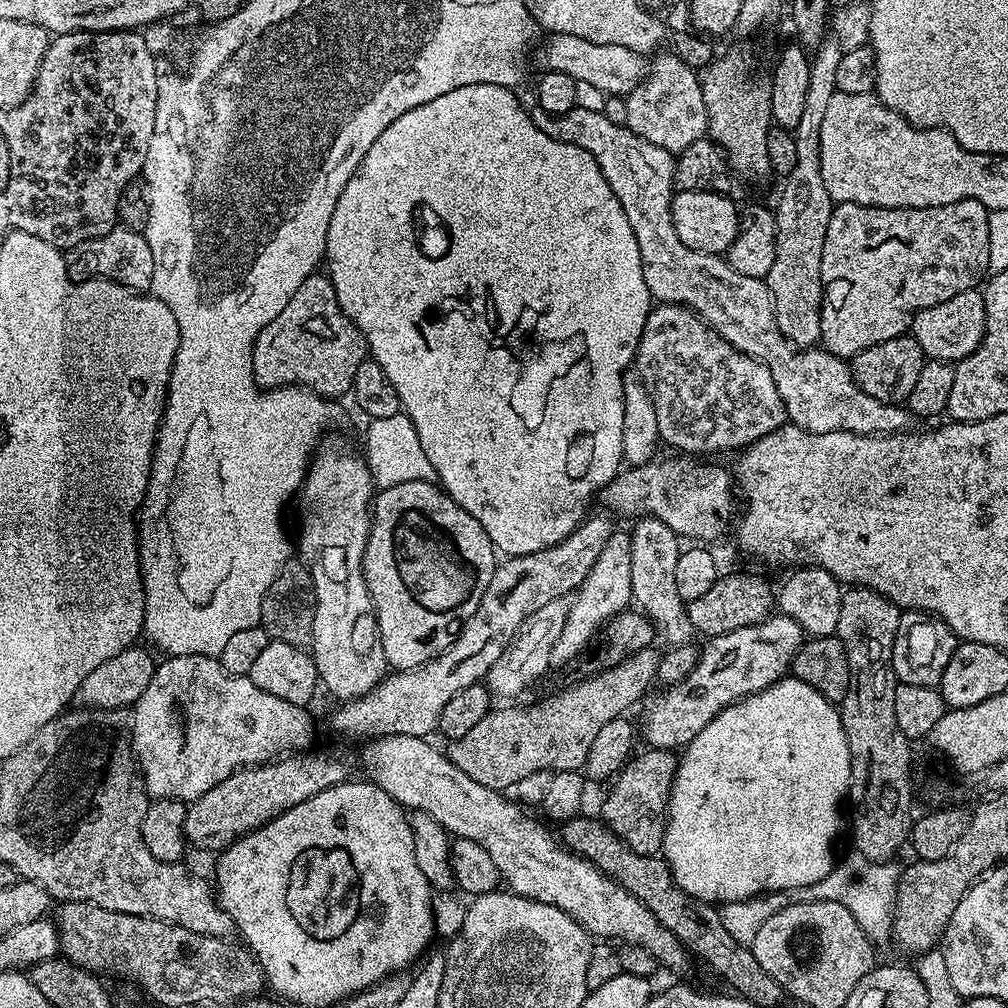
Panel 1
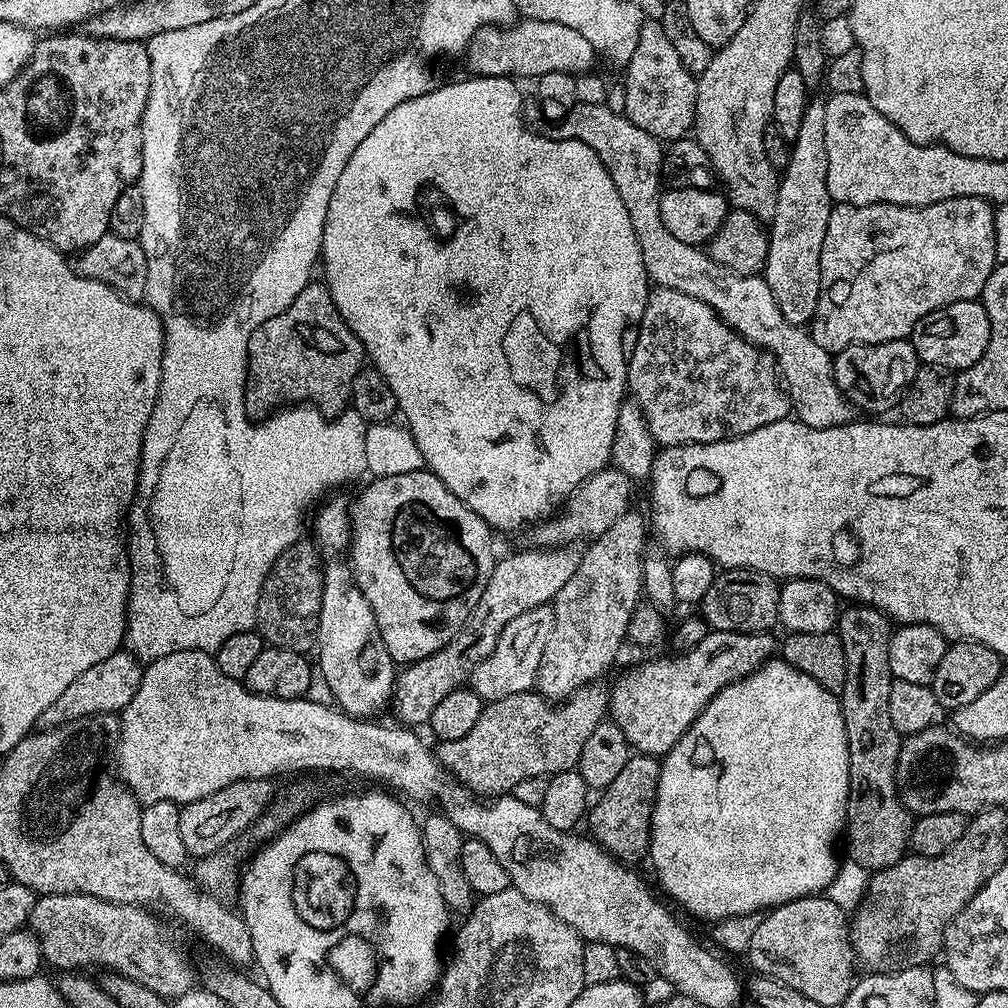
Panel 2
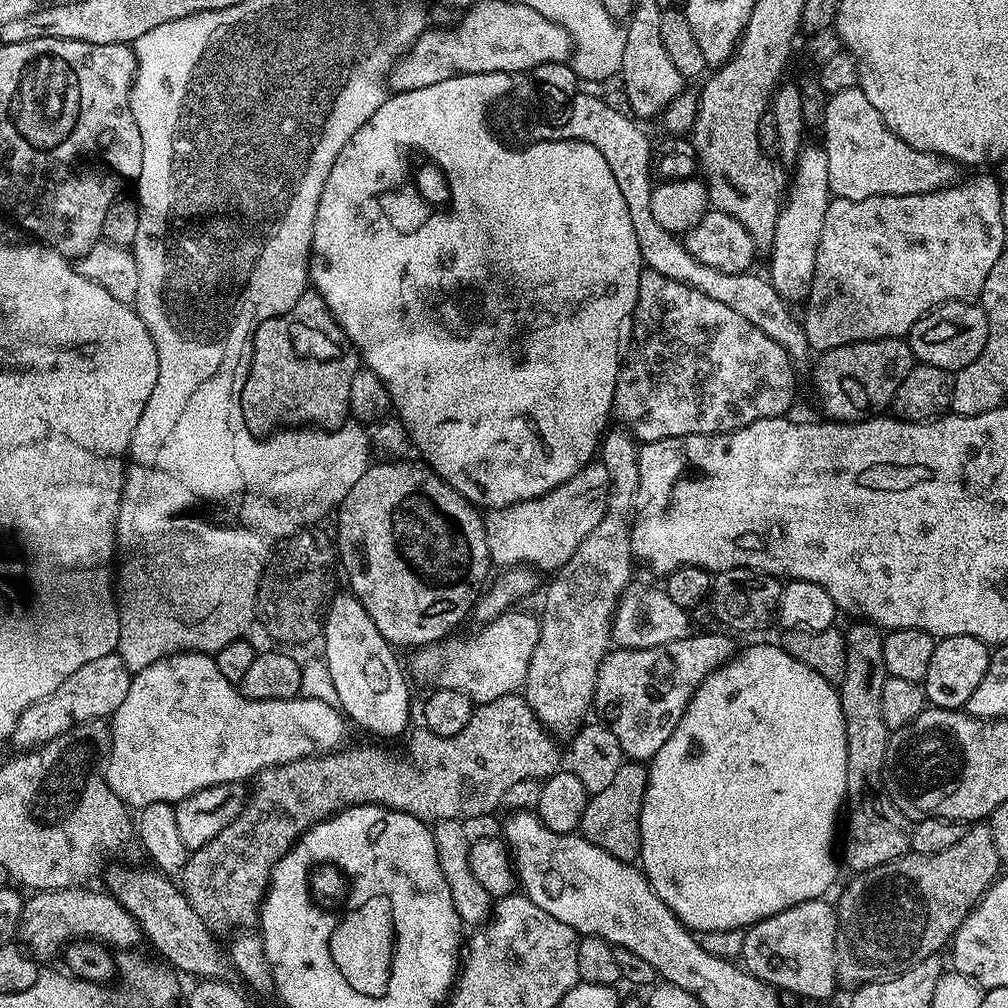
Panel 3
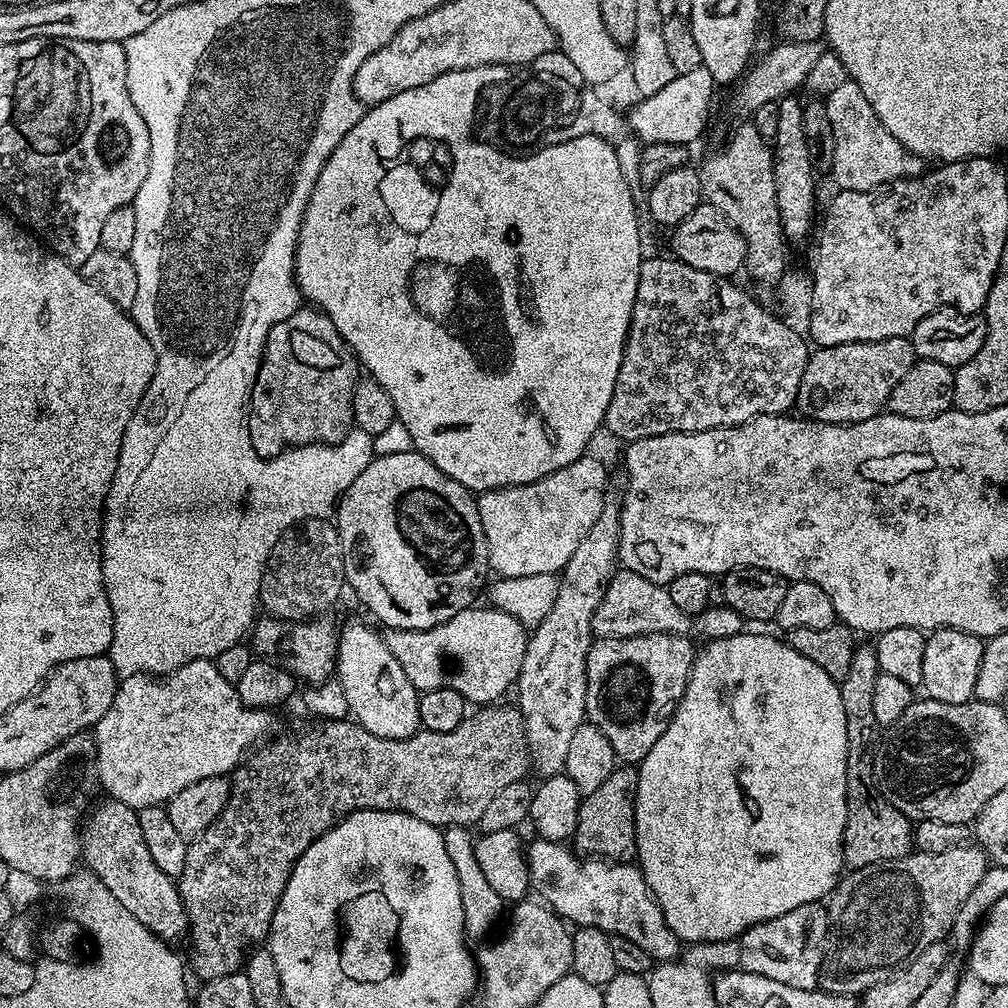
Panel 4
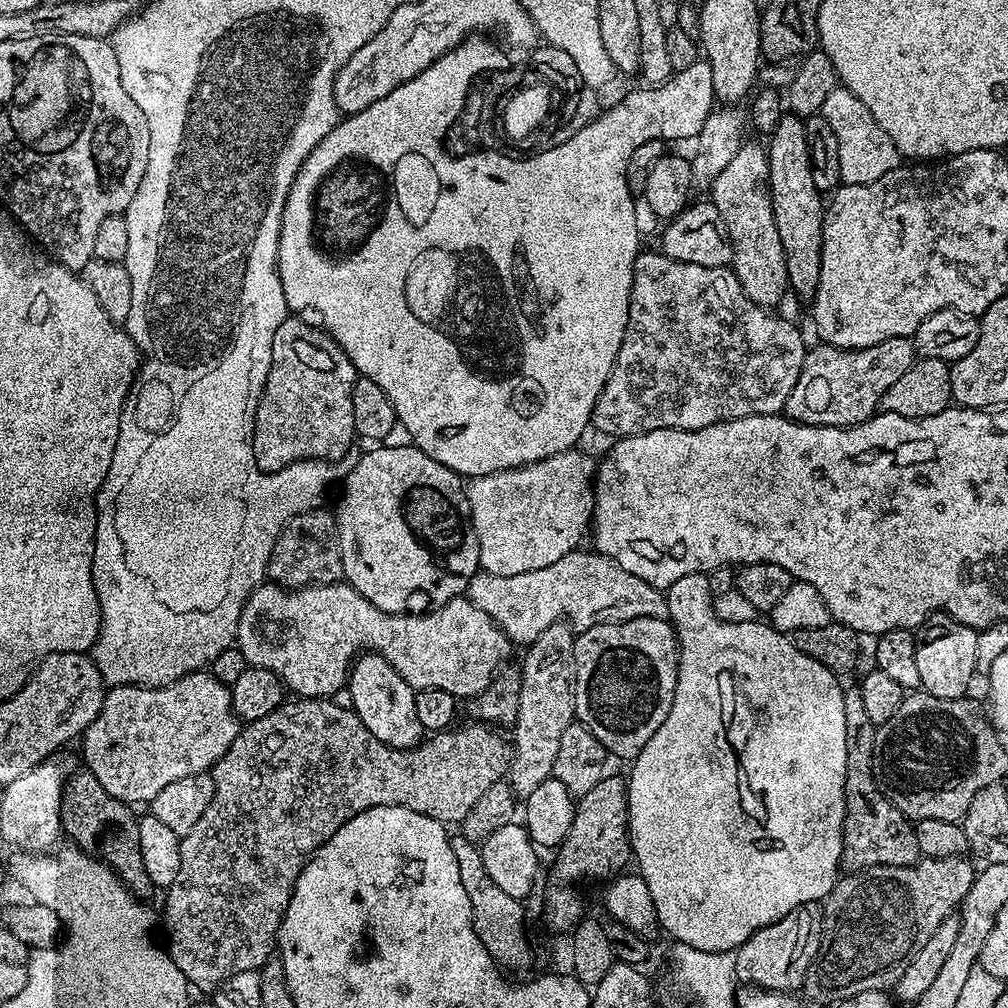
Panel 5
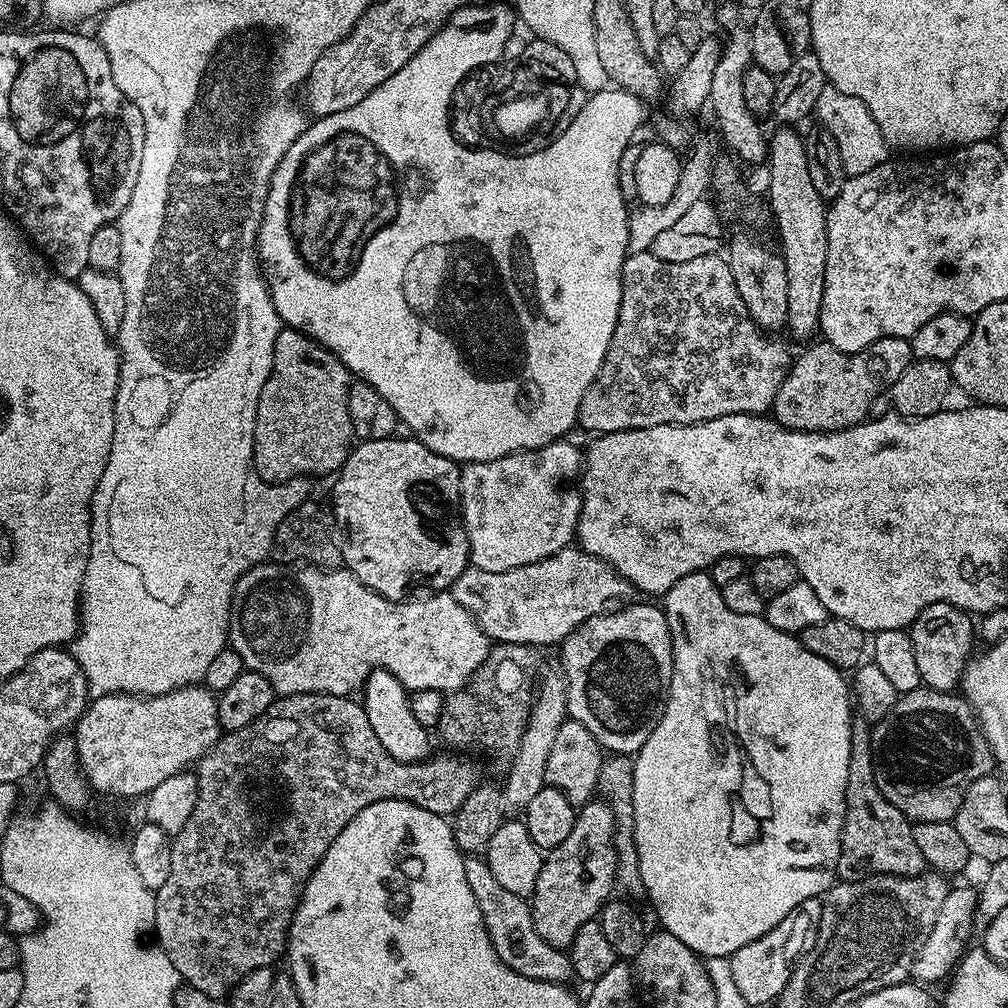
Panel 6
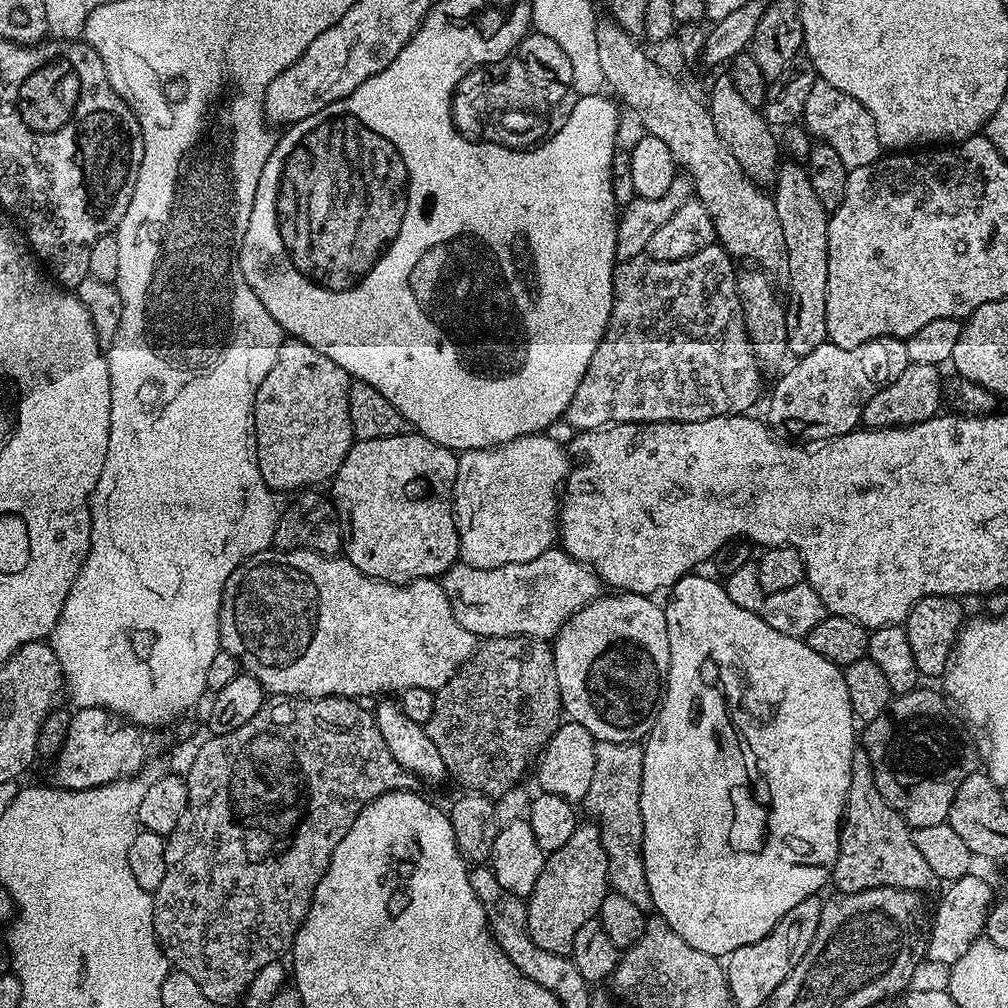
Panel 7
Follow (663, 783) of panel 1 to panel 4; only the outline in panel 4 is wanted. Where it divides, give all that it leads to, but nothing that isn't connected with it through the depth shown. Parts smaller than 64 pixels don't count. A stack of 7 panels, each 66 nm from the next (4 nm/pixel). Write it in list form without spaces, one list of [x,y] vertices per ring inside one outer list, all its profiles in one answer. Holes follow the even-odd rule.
[[[618,766],[612,771],[610,778],[606,778],[606,782],[598,786],[598,790],[587,793],[581,799],[574,844],[585,857],[603,858],[609,862],[636,860],[634,810],[637,790],[637,769],[632,766]]]

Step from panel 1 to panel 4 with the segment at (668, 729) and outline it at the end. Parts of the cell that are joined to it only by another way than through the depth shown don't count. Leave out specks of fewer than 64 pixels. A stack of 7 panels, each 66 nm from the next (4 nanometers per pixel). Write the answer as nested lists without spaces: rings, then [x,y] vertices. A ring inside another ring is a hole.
[[[642,633],[637,636],[605,636],[597,639],[586,657],[586,706],[587,723],[600,728],[614,746],[617,761],[628,766],[639,765],[650,754],[650,746],[662,738],[662,730],[670,722],[682,694],[686,690],[688,675],[692,673],[694,647],[687,635],[678,633]]]

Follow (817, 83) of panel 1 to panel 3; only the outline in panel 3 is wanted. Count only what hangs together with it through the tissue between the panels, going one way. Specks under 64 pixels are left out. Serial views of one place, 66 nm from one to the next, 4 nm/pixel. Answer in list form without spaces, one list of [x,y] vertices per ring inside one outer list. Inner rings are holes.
[[[805,143],[800,149],[794,171],[796,173],[790,176],[790,187],[778,214],[777,229],[770,249],[770,279],[774,290],[778,290],[783,300],[804,302],[812,291],[812,279],[818,258],[818,238],[822,238],[822,222],[826,222],[826,210],[834,198],[828,185],[828,159],[824,147],[819,143]]]

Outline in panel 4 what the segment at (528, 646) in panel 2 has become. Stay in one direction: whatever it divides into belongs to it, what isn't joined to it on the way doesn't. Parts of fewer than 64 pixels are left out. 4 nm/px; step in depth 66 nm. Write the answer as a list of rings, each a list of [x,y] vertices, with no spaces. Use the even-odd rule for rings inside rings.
[[[473,606],[470,608],[463,608],[458,614],[454,614],[452,618],[446,622],[442,622],[430,629],[424,630],[404,630],[394,628],[383,633],[386,646],[390,650],[390,654],[394,654],[394,658],[398,658],[398,666],[402,666],[402,670],[406,670],[406,678],[410,678],[410,682],[420,692],[429,692],[435,688],[449,688],[450,690],[458,690],[458,694],[462,694],[464,699],[472,706],[488,706],[493,702],[499,701],[500,696],[504,691],[511,689],[516,683],[518,674],[522,670],[522,658],[526,654],[526,646],[528,645],[529,633],[526,631],[523,624],[518,622],[518,618],[510,618],[510,614],[500,612],[497,608],[491,606]]]

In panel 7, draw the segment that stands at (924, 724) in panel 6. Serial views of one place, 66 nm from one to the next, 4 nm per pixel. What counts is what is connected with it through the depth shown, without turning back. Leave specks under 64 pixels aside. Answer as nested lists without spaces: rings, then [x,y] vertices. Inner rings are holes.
[[[924,687],[893,698],[886,711],[867,721],[868,729],[862,732],[862,747],[870,758],[882,798],[911,829],[945,823],[958,786],[978,771],[975,739],[956,728],[957,717],[948,713],[945,697]]]

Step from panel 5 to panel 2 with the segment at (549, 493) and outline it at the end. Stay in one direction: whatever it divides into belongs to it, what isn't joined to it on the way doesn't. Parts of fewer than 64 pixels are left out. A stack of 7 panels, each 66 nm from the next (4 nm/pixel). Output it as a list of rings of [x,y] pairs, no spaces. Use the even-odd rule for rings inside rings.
[[[614,466],[594,473],[575,488],[559,514],[531,529],[531,543],[542,548],[562,548],[580,542],[576,540],[587,541],[589,538],[602,535],[606,530],[610,530],[610,526],[614,526],[614,522],[618,522],[623,512],[629,511],[631,504],[628,503],[632,500],[632,488],[633,481]]]

